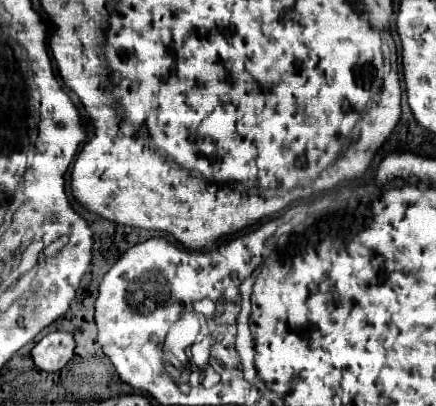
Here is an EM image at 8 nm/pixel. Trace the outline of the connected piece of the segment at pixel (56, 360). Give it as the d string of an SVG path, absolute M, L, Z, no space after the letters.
M51 332L31 350L33 364L43 372L59 372L73 358L75 340L69 332Z

